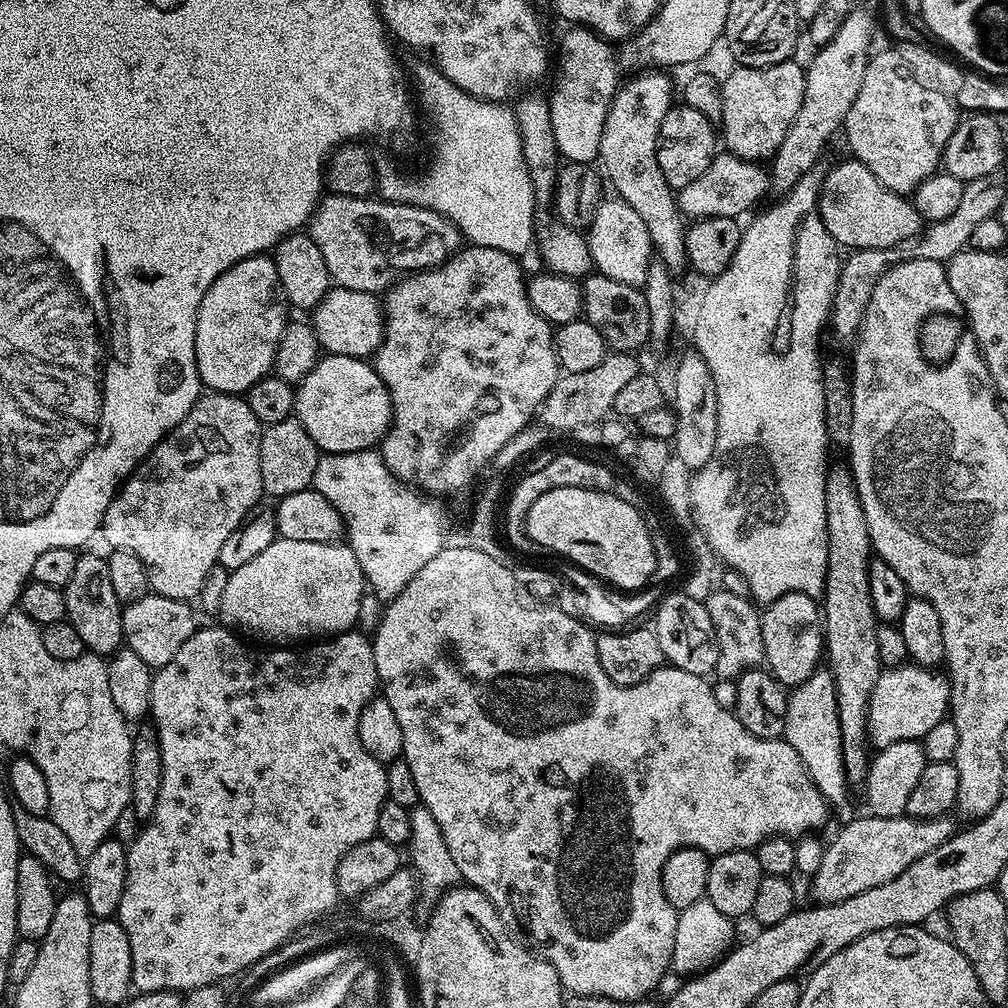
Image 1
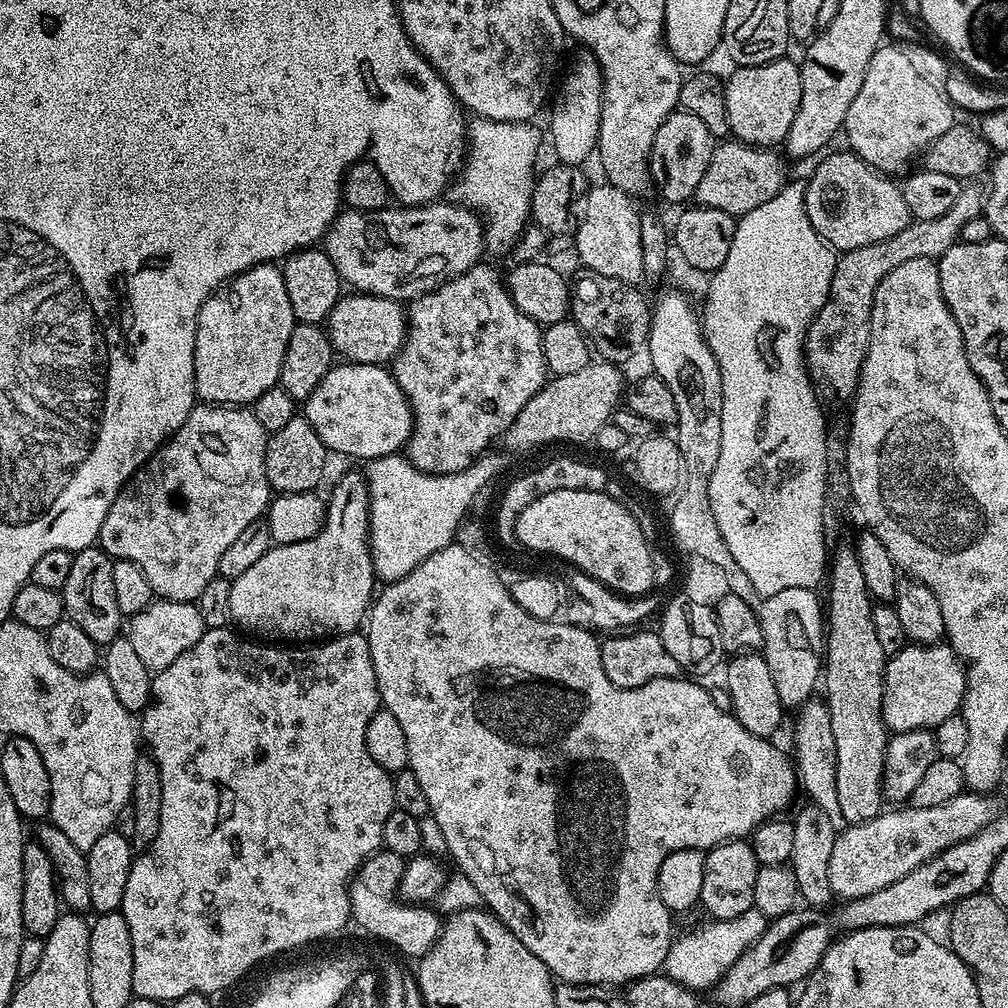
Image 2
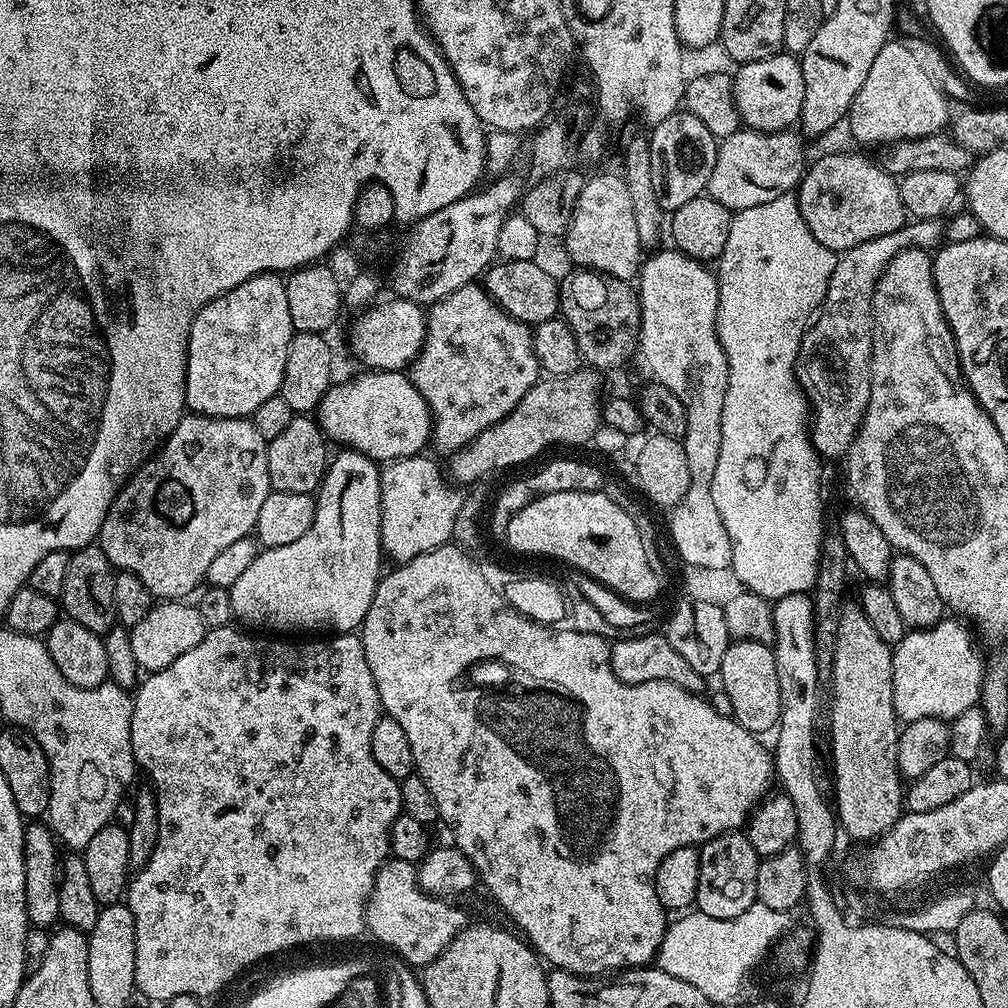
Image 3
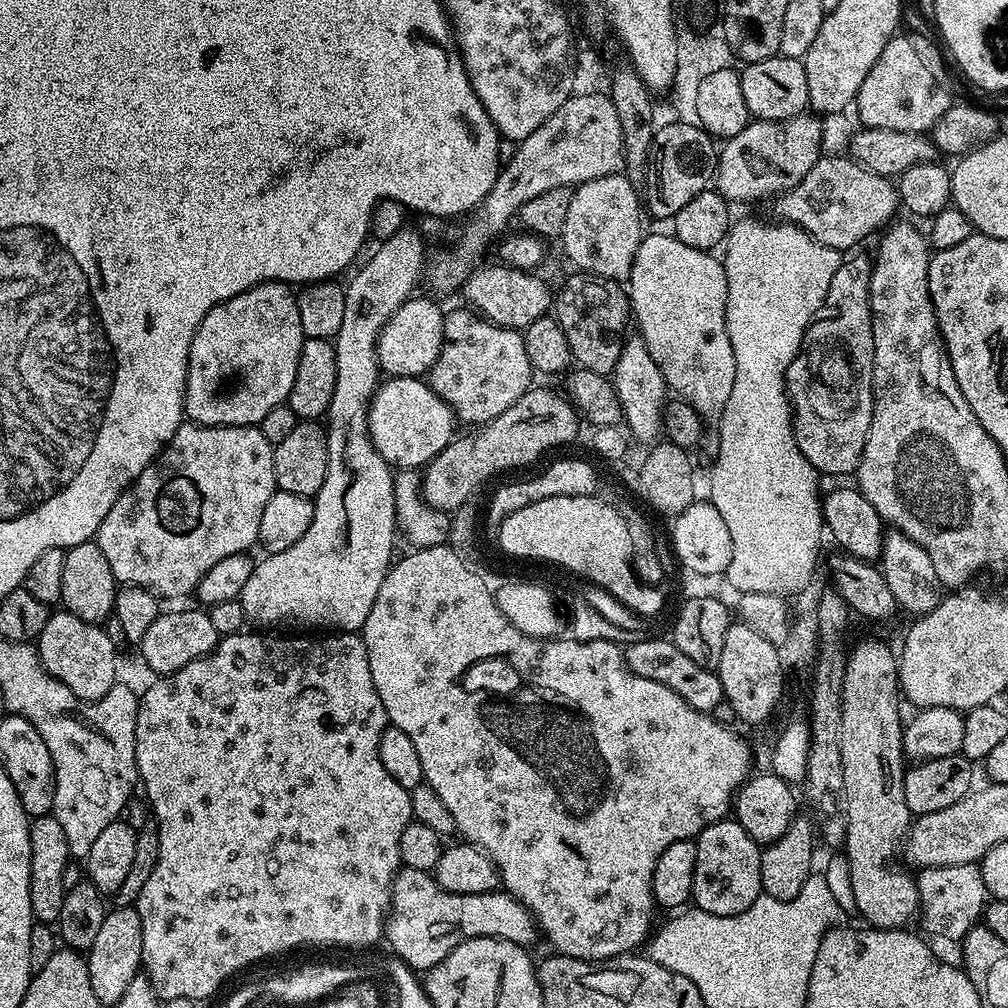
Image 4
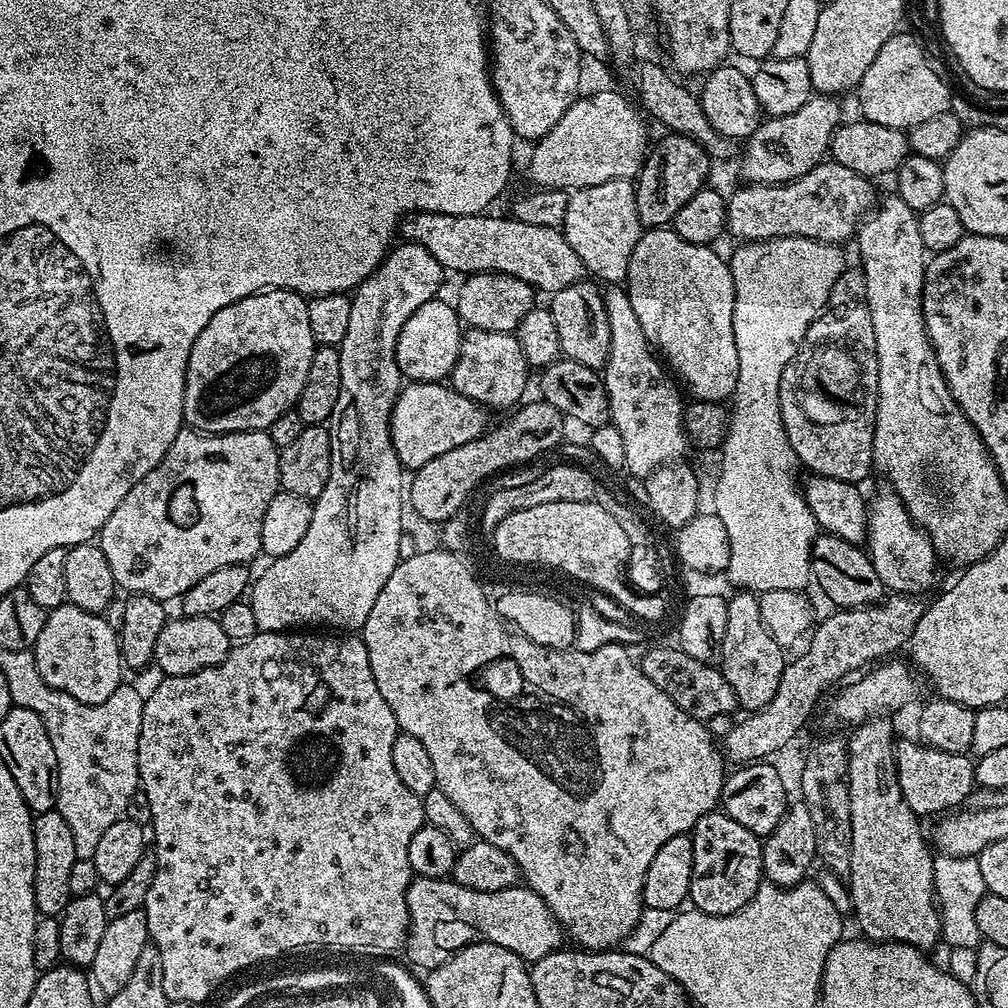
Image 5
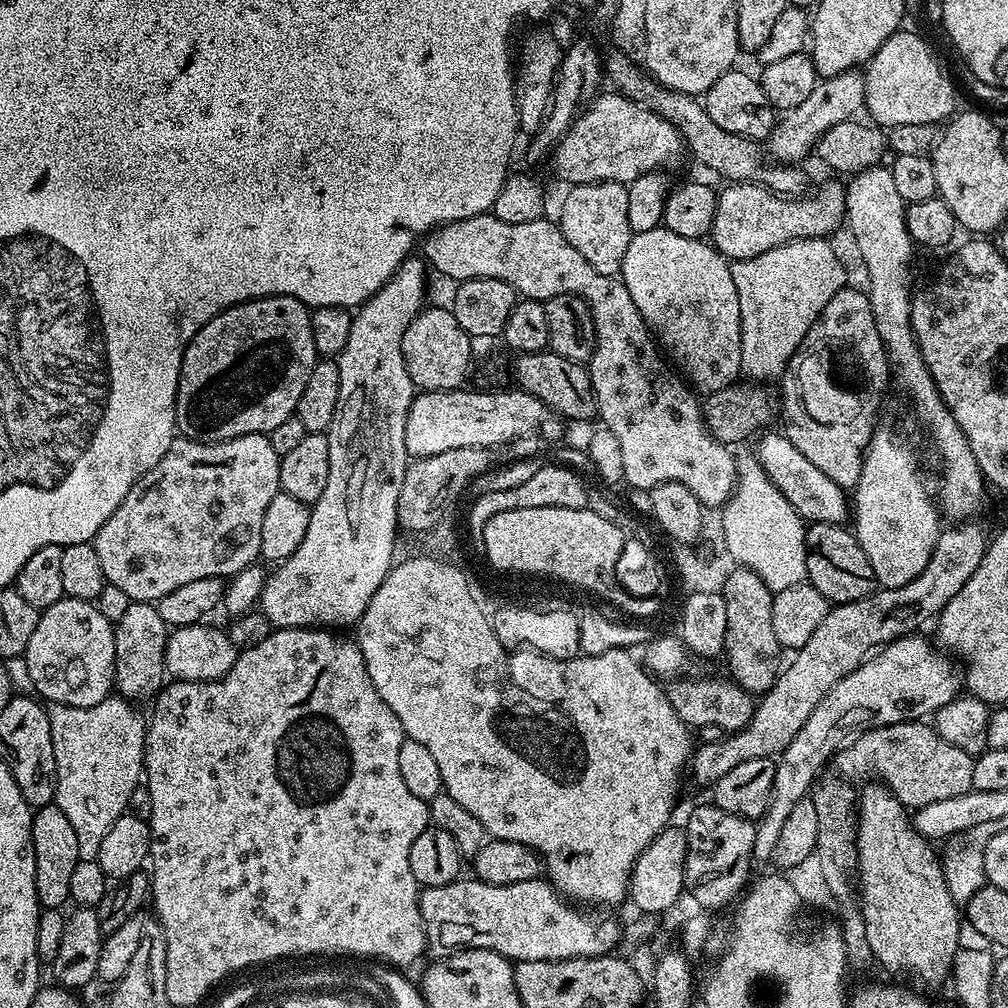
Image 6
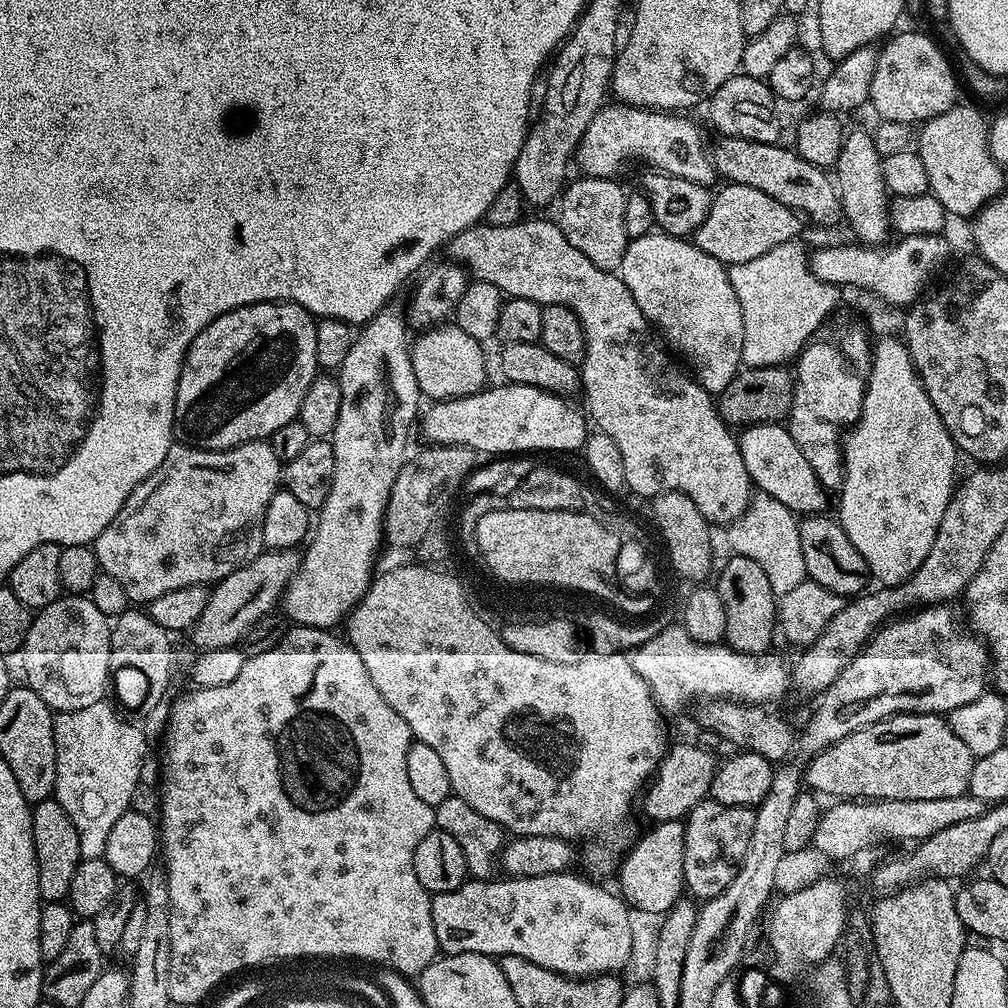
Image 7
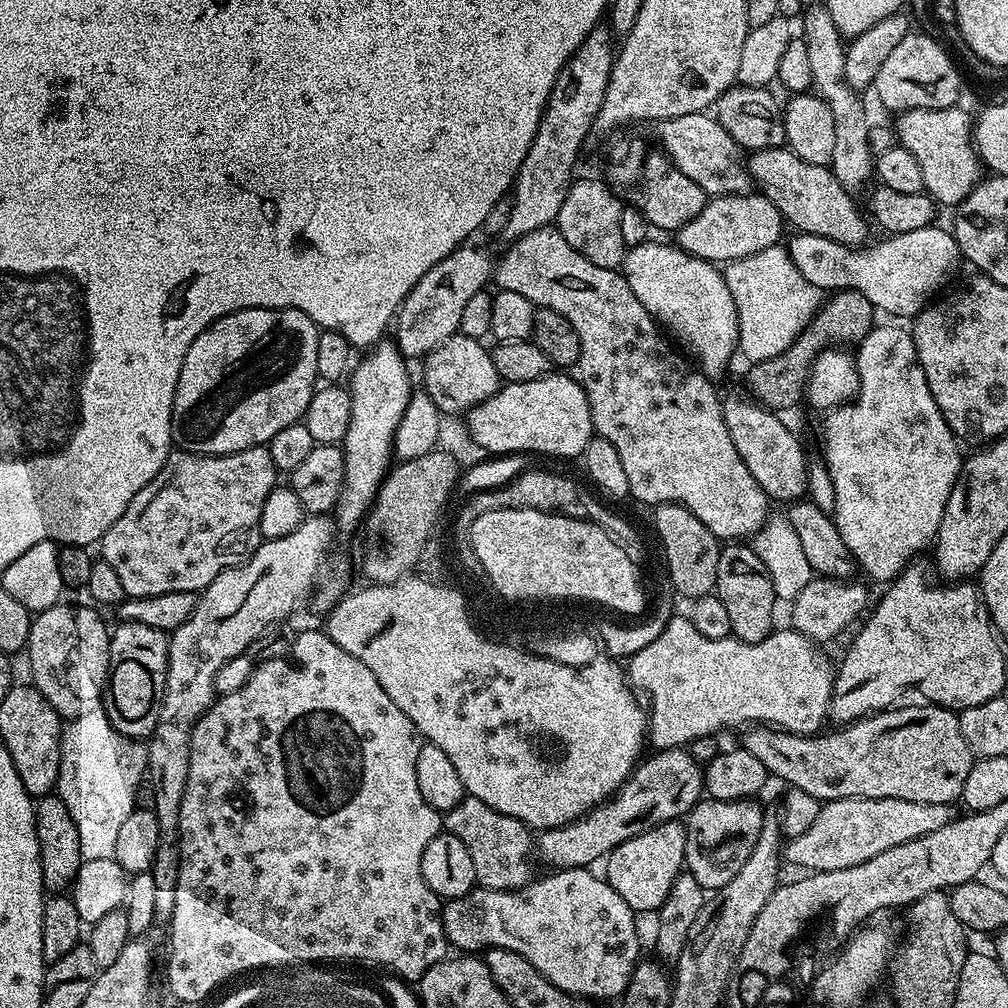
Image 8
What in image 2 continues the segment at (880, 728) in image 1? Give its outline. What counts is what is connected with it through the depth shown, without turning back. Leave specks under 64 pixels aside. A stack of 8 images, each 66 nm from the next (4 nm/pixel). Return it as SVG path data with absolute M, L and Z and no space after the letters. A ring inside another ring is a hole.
M941 642L938 644L909 643L901 652L887 657L884 666L884 693L882 694L882 718L884 725L893 733L922 730L923 728L935 730L946 718L957 715L964 703L966 690L966 668L951 644Z

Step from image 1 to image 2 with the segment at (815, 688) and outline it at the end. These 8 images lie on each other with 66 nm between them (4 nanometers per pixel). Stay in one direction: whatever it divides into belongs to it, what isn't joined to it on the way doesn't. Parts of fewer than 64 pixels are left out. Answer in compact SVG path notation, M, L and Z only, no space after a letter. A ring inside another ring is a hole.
M811 698L798 709L800 717L796 720L796 756L794 752L794 763L798 771L799 787L808 794L807 799L820 807L830 818L831 825L837 830L845 827L842 818L842 809L838 807L838 786L836 785L836 755L834 754L834 729L830 726L830 710L823 699Z

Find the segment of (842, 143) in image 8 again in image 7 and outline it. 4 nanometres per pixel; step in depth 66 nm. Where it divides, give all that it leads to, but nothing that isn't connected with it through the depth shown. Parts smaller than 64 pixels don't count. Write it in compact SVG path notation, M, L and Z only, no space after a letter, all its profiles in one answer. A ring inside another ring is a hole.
M849 127L834 165L834 183L840 194L843 219L848 219L853 234L857 236L855 239L865 246L883 245L890 233L890 193L882 174L883 165L872 141L872 132Z

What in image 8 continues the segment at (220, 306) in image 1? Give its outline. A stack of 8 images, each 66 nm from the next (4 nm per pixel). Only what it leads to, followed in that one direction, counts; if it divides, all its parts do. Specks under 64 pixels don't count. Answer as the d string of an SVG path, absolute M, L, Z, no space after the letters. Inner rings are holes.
M247 308L226 314L215 320L194 342L190 342L190 350L186 350L186 358L182 362L182 374L178 374L178 386L174 394L172 407L172 443L181 452L194 452L197 456L225 456L231 452L241 452L247 448L259 448L267 445L278 430L303 421L306 406L310 406L310 398L318 384L318 338L321 329L306 314L293 308Z

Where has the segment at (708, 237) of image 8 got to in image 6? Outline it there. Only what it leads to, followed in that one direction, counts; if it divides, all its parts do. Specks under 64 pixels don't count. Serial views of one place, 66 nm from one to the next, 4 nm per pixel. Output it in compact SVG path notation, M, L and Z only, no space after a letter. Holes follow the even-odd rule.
M735 182L727 185L725 192L721 191L716 197L716 213L710 233L710 243L716 251L729 261L735 262L754 258L758 254L766 254L766 250L774 250L774 246L789 244L795 240L806 238L828 238L836 227L843 225L846 220L844 210L844 196L846 188L841 184L824 184L816 193L805 194L799 198L795 196L780 196L771 192L762 184L738 184Z

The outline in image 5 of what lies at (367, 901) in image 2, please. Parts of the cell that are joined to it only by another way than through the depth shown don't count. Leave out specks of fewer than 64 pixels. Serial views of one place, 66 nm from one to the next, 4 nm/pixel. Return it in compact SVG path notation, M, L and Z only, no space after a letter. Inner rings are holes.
M416 876L408 884L406 906L408 907L406 953L408 952L409 960L407 963L409 965L417 964L418 967L424 968L423 970L437 968L442 962L448 960L451 953L465 948L467 944L506 946L506 950L518 954L520 959L525 962L535 962L546 958L546 954L555 952L561 947L562 929L560 923L552 917L552 912L546 906L544 899L527 886L487 892L486 890L470 890L451 878L439 880L438 878Z

